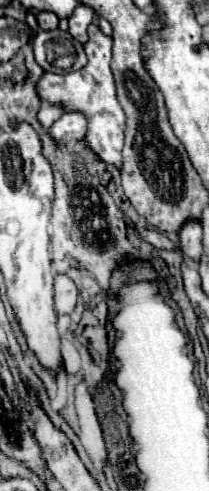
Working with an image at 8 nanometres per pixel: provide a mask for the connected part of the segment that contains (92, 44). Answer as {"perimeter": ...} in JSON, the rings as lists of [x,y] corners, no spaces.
{"perimeter":[[[97,24],[89,26],[89,42],[85,44],[85,54],[87,54],[87,66],[77,70],[77,72],[67,72],[67,74],[51,74],[43,72],[39,78],[39,86],[35,88],[39,98],[61,106],[63,112],[81,112],[87,116],[87,134],[83,140],[87,142],[89,150],[95,154],[95,158],[113,164],[115,168],[121,170],[123,158],[123,132],[125,132],[125,112],[117,100],[115,92],[115,80],[111,72],[111,46],[113,40],[105,36]]]}

